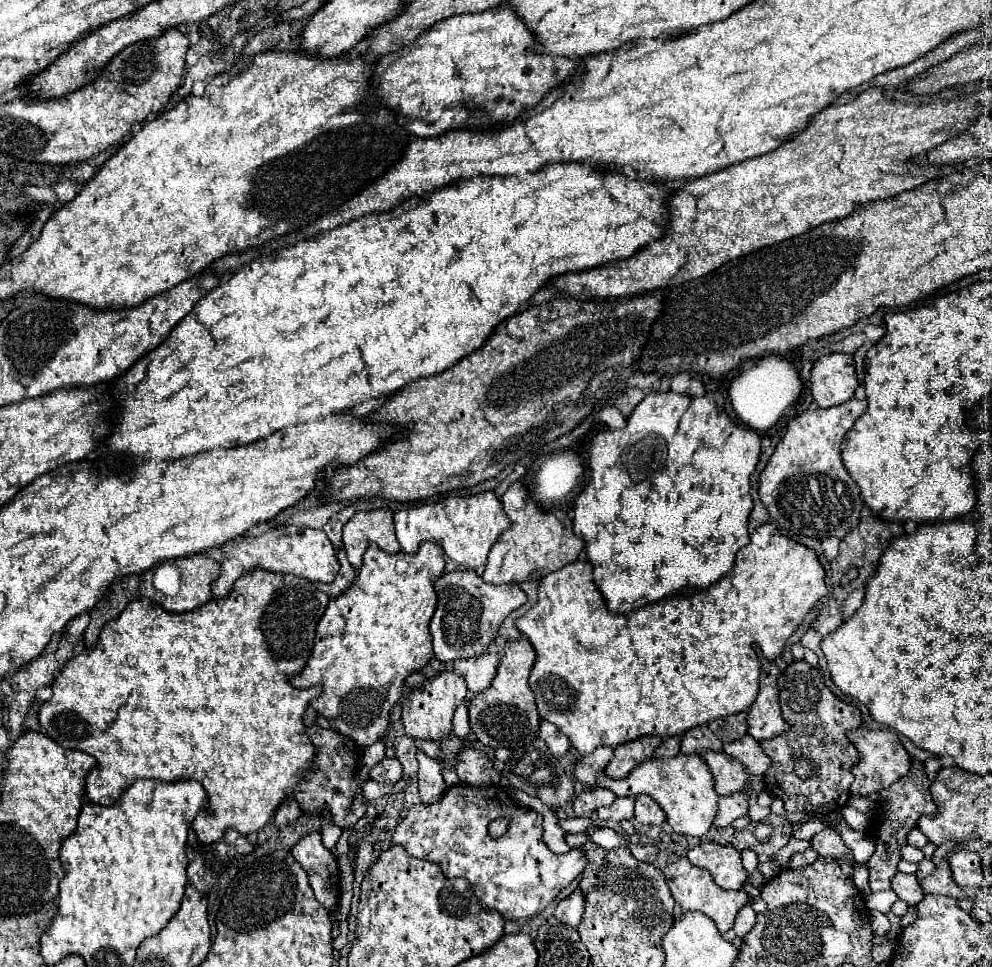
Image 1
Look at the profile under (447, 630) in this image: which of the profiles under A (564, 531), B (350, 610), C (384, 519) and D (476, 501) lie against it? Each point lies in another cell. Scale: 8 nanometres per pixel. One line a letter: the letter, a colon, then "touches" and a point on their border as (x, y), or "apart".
A: touches (497, 584)
B: touches (433, 614)
C: apart
D: touches (466, 568)

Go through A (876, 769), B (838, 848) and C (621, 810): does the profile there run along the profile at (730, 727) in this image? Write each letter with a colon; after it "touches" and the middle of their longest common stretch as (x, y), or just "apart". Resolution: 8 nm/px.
A: apart
B: apart
C: apart

